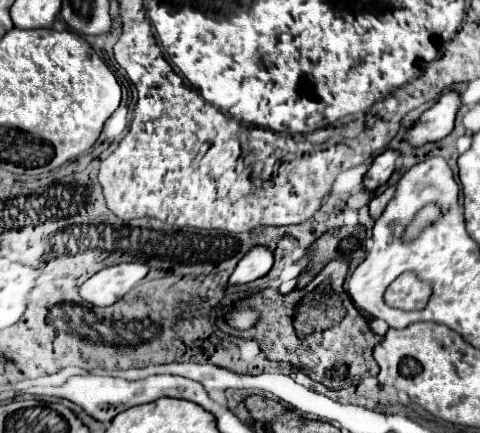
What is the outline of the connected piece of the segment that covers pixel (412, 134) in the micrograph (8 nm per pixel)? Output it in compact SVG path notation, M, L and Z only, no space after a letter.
M445 93L431 109L427 109L421 119L409 129L407 141L411 147L423 147L425 143L433 143L443 139L453 131L453 121L459 111L461 97L457 93Z

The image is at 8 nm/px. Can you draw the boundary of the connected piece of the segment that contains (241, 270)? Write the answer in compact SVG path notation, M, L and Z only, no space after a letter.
M255 247L247 253L239 265L235 267L233 275L229 277L229 285L245 285L259 277L265 277L273 267L273 253L267 247Z

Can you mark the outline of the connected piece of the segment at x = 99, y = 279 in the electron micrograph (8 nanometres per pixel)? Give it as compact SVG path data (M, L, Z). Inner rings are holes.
M121 263L101 269L79 287L79 297L93 307L109 307L131 291L147 271L149 267L143 263Z

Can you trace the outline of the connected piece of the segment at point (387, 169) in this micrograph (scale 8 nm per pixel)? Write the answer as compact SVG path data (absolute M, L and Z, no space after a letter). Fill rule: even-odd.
M385 149L381 155L377 155L371 163L371 167L367 169L367 173L363 175L363 187L367 191L375 191L379 185L383 185L391 173L395 171L395 159L399 157L397 151L393 149Z

